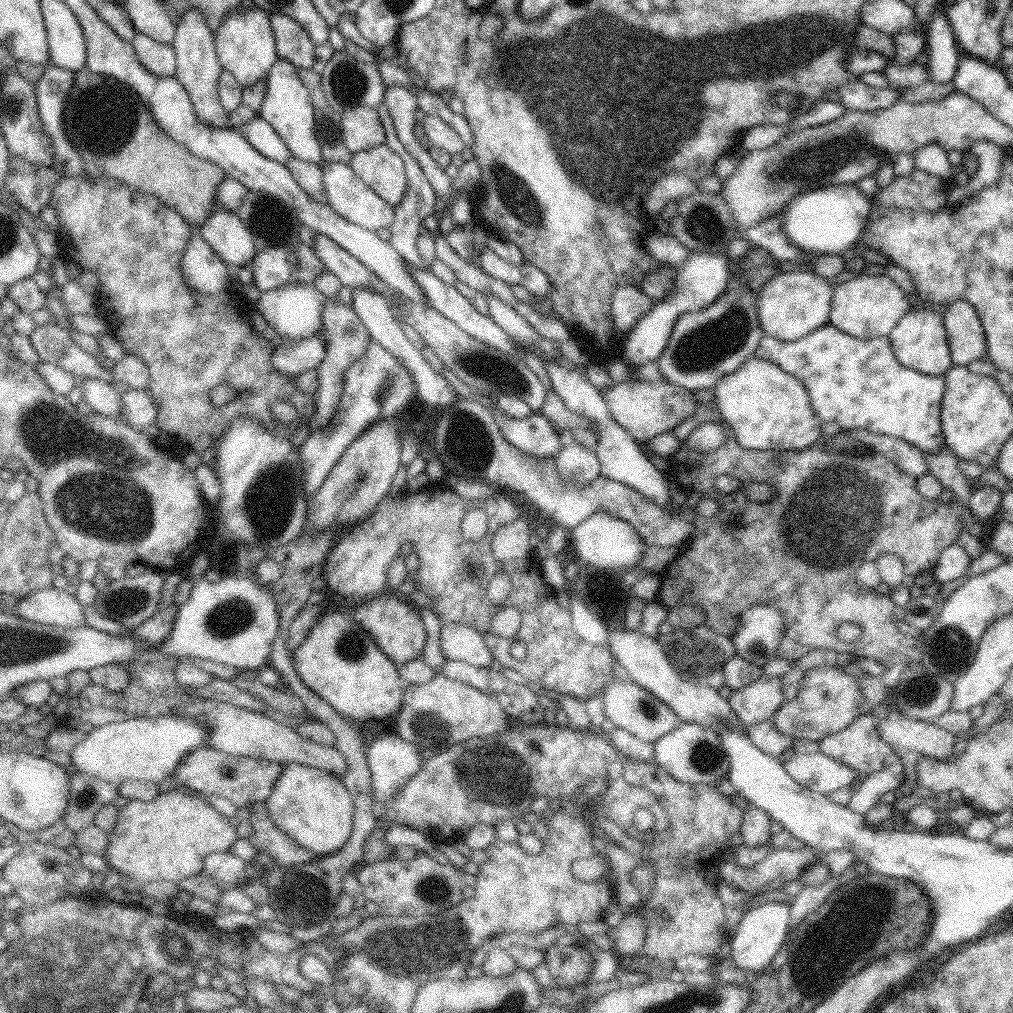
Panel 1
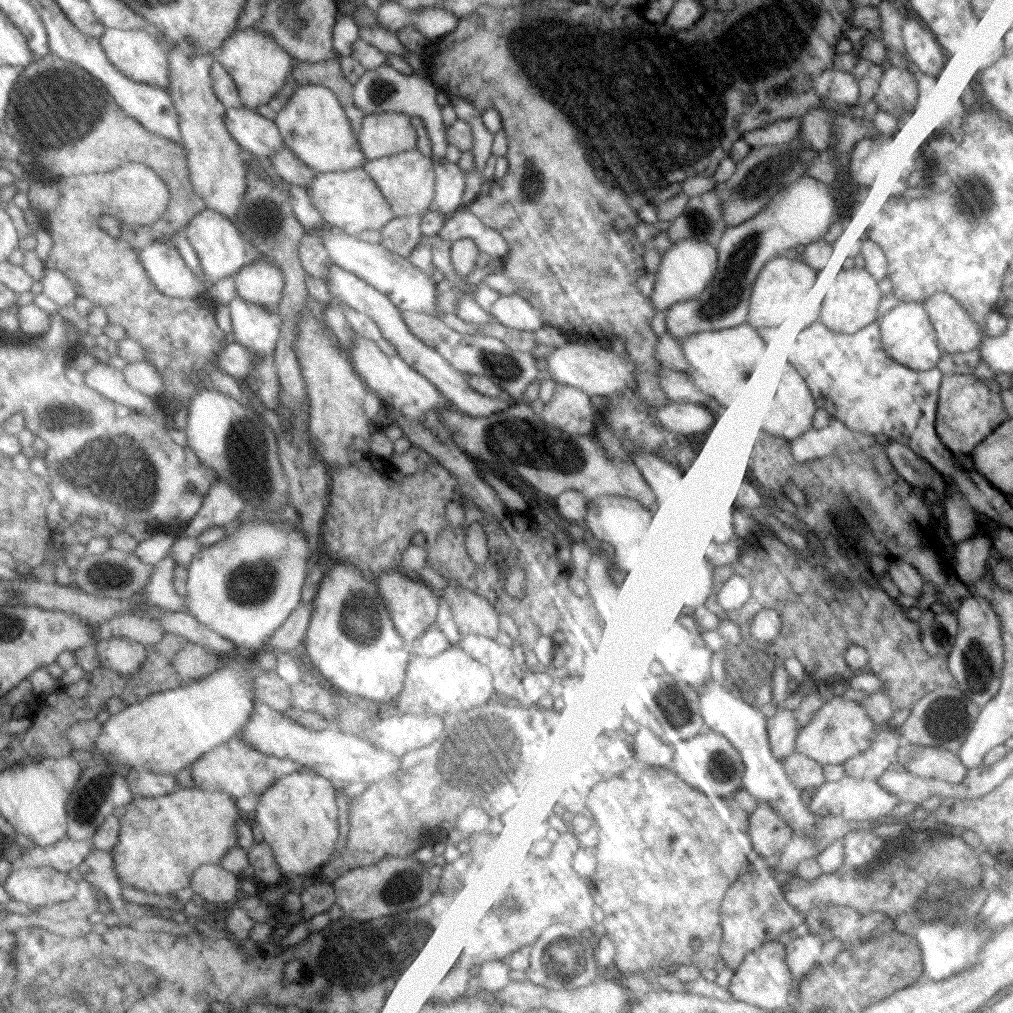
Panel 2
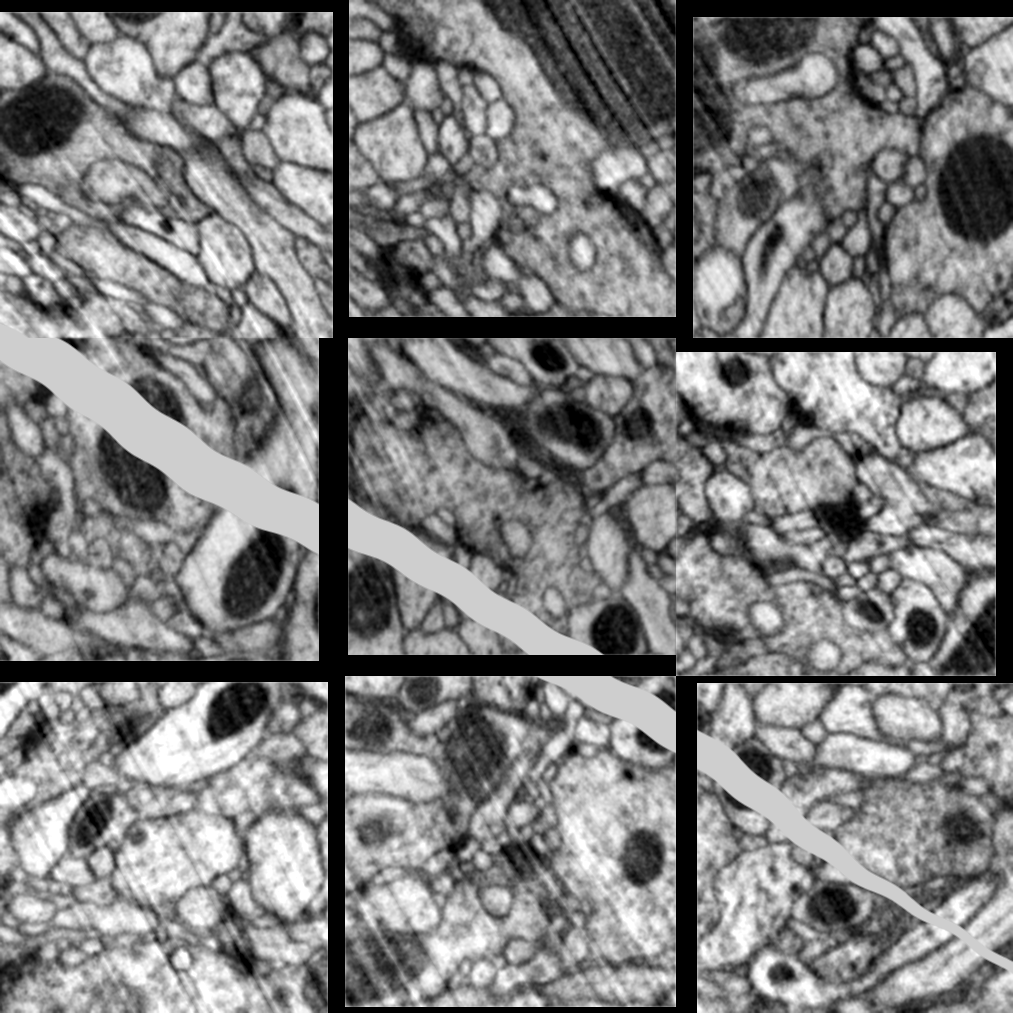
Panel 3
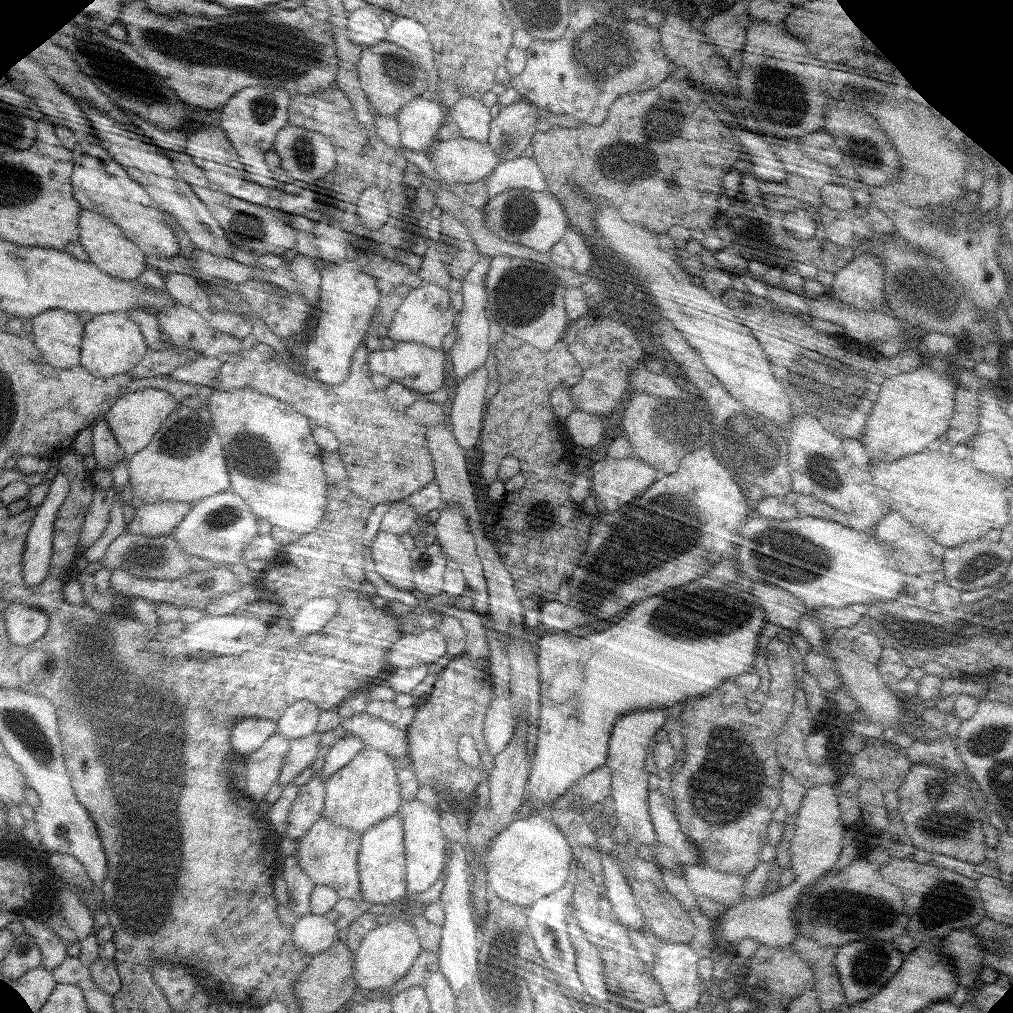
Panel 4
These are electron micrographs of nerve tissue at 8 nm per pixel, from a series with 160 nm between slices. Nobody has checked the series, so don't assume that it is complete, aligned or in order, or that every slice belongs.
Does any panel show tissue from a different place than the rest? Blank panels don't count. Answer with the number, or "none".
none

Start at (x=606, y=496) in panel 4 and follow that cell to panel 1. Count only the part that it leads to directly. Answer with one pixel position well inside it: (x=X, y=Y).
(x=402, y=632)

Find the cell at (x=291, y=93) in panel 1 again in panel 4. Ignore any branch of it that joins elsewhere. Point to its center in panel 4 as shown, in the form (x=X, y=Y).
(x=381, y=863)

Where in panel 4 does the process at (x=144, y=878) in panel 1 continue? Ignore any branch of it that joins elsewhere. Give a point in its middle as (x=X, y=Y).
(x=951, y=499)

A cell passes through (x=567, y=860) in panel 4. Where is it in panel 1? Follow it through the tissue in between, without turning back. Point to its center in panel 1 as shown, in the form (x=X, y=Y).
(x=230, y=238)

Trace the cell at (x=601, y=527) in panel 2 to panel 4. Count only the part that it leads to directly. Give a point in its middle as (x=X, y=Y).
(x=421, y=369)

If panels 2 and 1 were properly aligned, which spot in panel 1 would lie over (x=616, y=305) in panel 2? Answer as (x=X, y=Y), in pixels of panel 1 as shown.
(x=622, y=329)

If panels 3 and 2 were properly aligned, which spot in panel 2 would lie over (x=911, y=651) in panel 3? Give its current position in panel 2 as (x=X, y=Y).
(x=971, y=685)

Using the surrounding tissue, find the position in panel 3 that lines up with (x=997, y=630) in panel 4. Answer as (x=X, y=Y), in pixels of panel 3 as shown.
(x=49, y=785)

